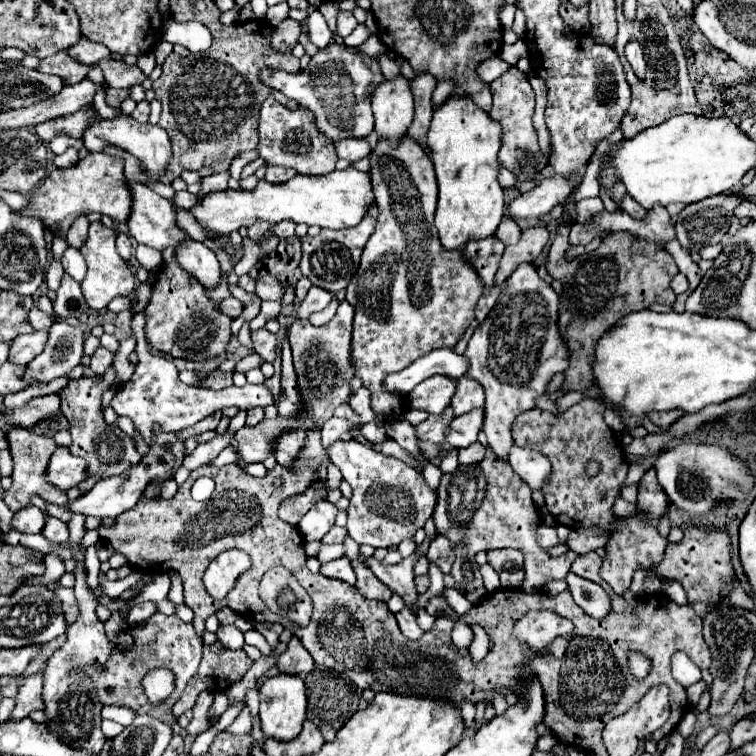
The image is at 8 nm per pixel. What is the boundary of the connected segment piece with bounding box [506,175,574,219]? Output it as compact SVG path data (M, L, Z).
M552 175L542 185L536 185L534 189L520 193L516 199L512 199L506 205L506 215L510 219L542 217L550 213L556 205L562 205L564 199L570 195L572 187L574 183L570 179L564 179L562 175Z

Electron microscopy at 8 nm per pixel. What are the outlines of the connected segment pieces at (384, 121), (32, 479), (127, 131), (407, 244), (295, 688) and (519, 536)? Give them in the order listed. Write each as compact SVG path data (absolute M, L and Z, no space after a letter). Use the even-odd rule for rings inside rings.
M404 75L384 79L372 91L372 113L376 117L378 137L400 139L406 135L414 117L414 99L410 81Z
M12 429L8 433L8 445L10 445L12 461L14 461L14 471L12 471L12 481L14 483L12 483L10 491L4 493L4 501L10 507L10 511L20 511L22 507L26 507L30 495L40 495L44 501L50 501L50 503L56 503L56 505L64 505L68 501L66 493L62 489L58 489L58 487L54 487L54 485L48 485L42 479L42 475L46 471L46 465L48 465L48 459L50 459L50 455L56 449L54 439L36 435L32 431L28 431L28 429Z
M118 113L114 119L102 119L98 117L84 133L82 137L84 141L84 147L88 151L102 151L110 145L114 147L120 147L124 151L128 151L130 155L134 155L138 161L140 161L140 167L144 171L144 175L158 183L160 177L166 173L166 165L170 163L170 137L164 129L160 129L158 125L150 125L150 123L138 123L136 119L132 119L130 115L126 113Z
M410 135L402 137L402 141L378 139L378 143L372 147L370 163L372 167L368 173L370 181L374 181L378 219L376 229L362 251L358 273L346 287L346 301L356 309L350 363L354 365L356 377L360 377L362 385L372 393L370 405L374 415L390 421L404 413L404 397L386 393L386 389L382 389L382 379L386 379L390 373L406 369L414 359L434 349L454 347L466 327L474 321L474 307L484 287L482 281L478 281L478 273L474 273L474 269L462 261L462 251L442 249L442 243L438 241L438 231L434 227L434 201L438 197L438 185L426 149Z
M276 675L266 679L260 689L260 723L266 737L274 737L276 741L292 741L302 731L302 723L306 719L306 687L304 679L298 675Z
M486 449L486 457L478 463L472 465L468 471L454 471L454 473L446 473L442 475L440 487L438 487L438 505L434 509L434 523L440 535L446 535L452 543L454 543L454 551L456 551L456 561L452 565L450 575L454 577L454 581L460 585L462 593L470 593L474 589L484 587L484 579L478 569L478 563L474 563L470 557L475 556L480 551L488 551L492 549L509 548L518 549L524 555L524 572L525 578L522 584L522 590L526 593L536 593L542 591L542 585L552 581L552 579L564 579L566 573L570 571L570 565L578 559L578 553L568 551L562 554L558 559L552 559L538 543L536 543L536 527L541 523L540 511L534 505L532 497L530 497L530 487L510 469L510 465L502 459L498 459L492 449Z

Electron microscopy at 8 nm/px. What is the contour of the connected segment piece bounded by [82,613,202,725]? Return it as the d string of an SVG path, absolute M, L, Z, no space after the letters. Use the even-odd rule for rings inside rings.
M154 613L146 623L136 625L132 629L124 629L116 637L116 641L112 643L110 661L106 661L106 665L86 665L86 669L82 669L82 673L86 673L86 677L90 677L94 681L94 689L98 689L98 697L102 697L102 705L130 707L136 713L148 713L148 715L172 725L172 723L176 723L172 707L184 693L184 687L188 685L188 681L194 677L194 673L200 665L200 659L202 659L202 639L196 635L194 627L190 623L184 623L176 615L168 617L162 613ZM160 665L174 671L176 689L168 701L164 701L158 707L150 707L150 703L146 701L146 697L142 693L140 679L142 679L142 675L146 675L146 671L160 667Z

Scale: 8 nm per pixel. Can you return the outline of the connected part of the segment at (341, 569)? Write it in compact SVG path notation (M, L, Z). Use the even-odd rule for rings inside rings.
M344 555L344 557L338 557L338 559L334 559L334 561L324 563L322 569L320 569L320 573L326 575L326 577L342 579L342 581L346 581L346 583L350 583L350 585L356 583L356 573L354 573L354 569L352 569L352 561L350 561L346 555Z

